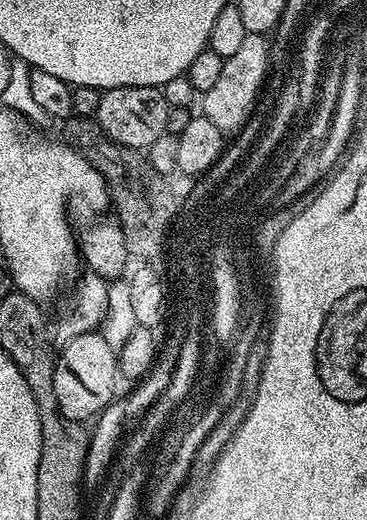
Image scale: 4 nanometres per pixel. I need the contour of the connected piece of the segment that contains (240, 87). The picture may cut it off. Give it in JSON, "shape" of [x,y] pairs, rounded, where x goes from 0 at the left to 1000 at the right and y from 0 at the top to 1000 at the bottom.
{"shape":[[[678,63],[659,75],[659,90],[649,90],[638,106],[610,112],[605,144],[594,144],[583,167],[550,181],[553,223],[567,225],[613,260],[640,258],[657,242],[673,238],[689,212],[698,210],[708,192],[719,119],[733,98],[736,79],[728,69]]]}

